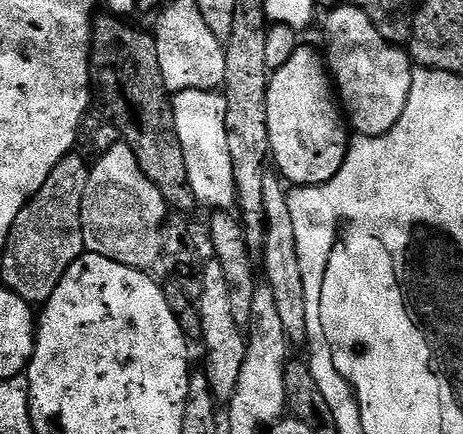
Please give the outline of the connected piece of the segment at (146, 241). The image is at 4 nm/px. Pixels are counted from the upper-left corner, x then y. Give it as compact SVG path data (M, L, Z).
M121 141L113 145L113 149L98 156L89 170L85 197L81 201L81 233L84 252L88 255L109 257L109 261L117 261L121 265L151 269L155 262L160 262L163 254L167 214L169 214L169 208L161 189L157 189L157 185L153 185L153 181L145 177L141 165L137 165L137 157L133 149Z

